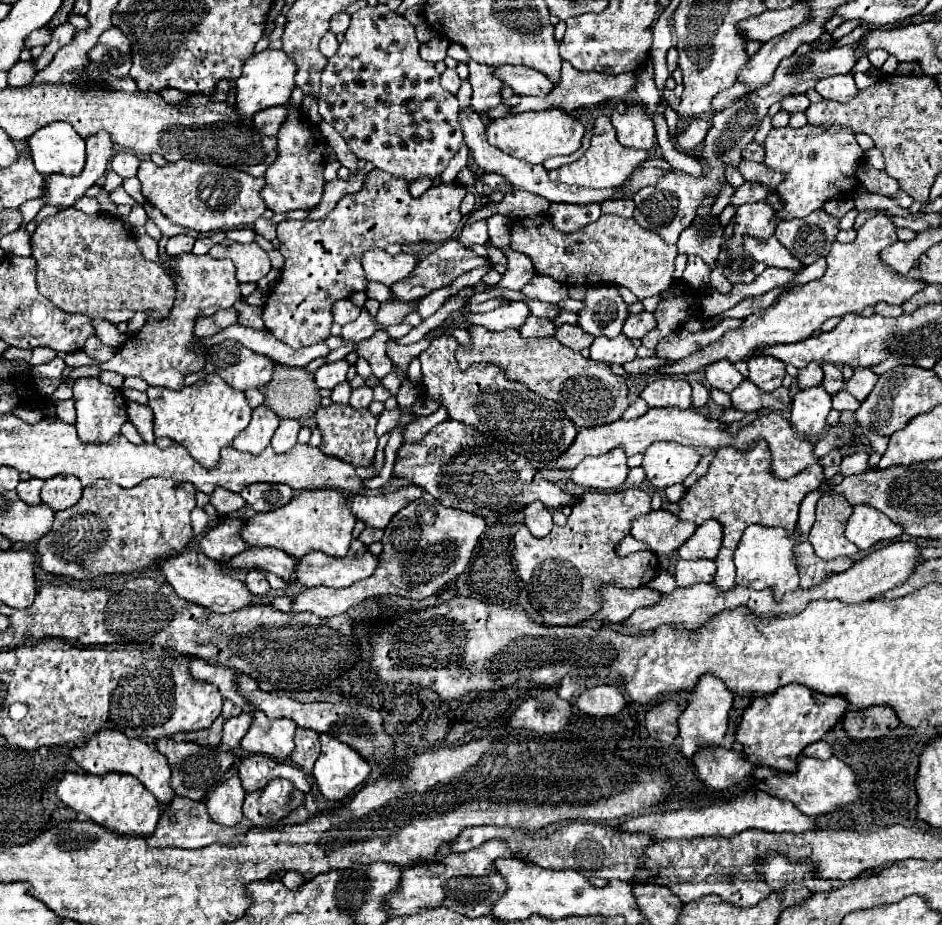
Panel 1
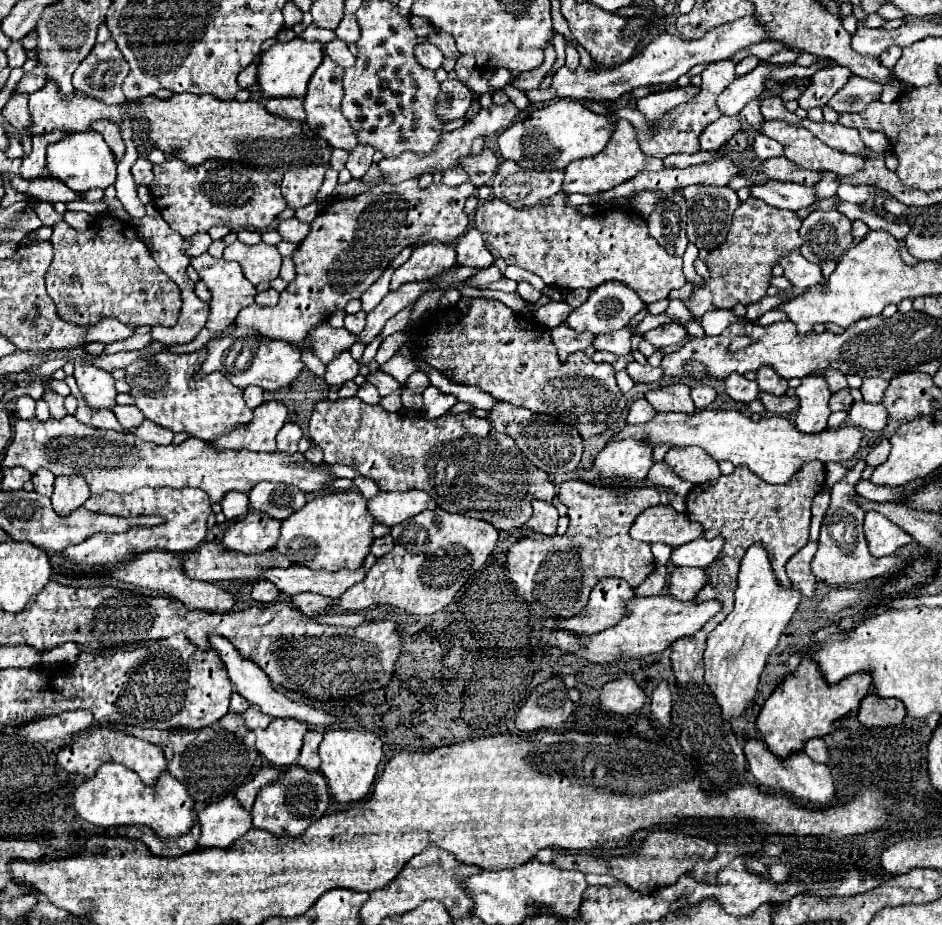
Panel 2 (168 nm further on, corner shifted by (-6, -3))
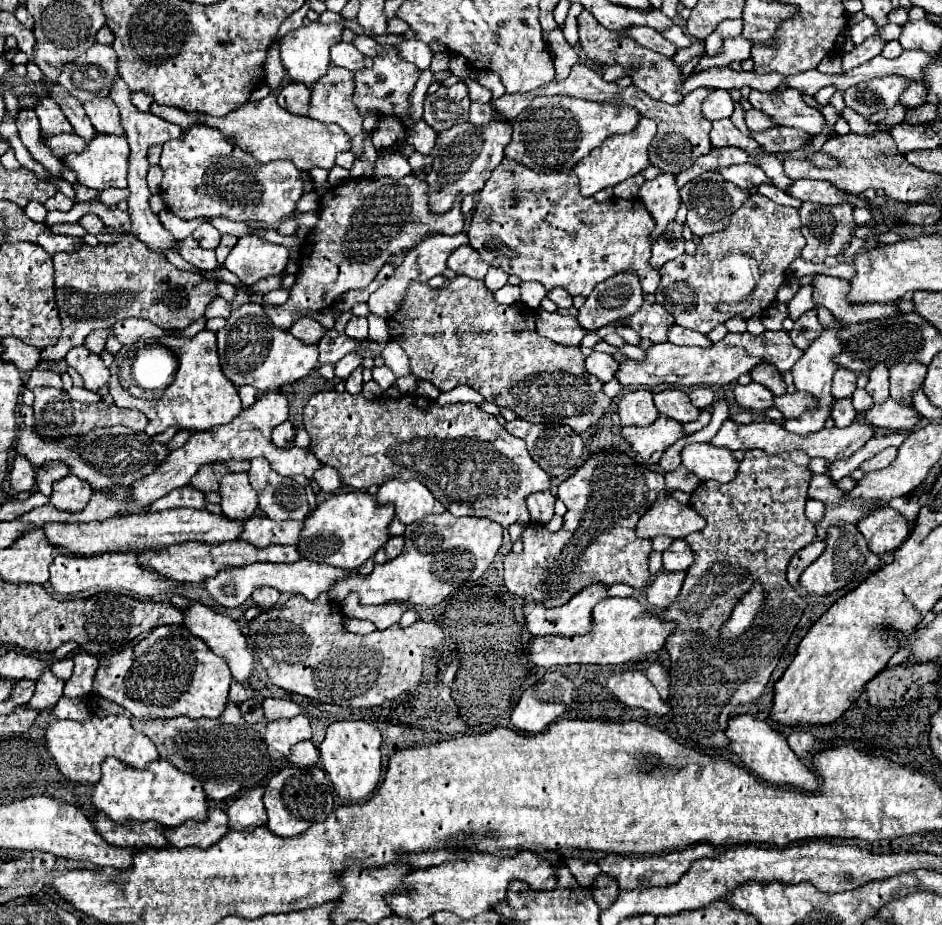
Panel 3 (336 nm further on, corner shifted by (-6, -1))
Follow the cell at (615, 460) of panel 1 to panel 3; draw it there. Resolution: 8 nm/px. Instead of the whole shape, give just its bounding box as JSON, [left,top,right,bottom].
[620,415,684,465]

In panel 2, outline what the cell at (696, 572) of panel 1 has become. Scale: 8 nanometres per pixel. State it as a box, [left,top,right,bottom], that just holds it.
[668,567,706,601]

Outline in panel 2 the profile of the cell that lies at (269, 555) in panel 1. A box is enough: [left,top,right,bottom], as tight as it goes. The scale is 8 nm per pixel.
[182,541,290,583]

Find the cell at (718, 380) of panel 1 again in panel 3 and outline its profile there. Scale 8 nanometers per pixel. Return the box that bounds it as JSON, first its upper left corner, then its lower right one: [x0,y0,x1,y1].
[734,383,772,411]

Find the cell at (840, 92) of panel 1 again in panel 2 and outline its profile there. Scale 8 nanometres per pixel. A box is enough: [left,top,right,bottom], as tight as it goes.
[828,75,882,113]

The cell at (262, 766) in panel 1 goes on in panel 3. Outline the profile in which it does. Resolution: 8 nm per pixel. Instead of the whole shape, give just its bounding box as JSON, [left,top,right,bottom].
[228,787,264,831]

